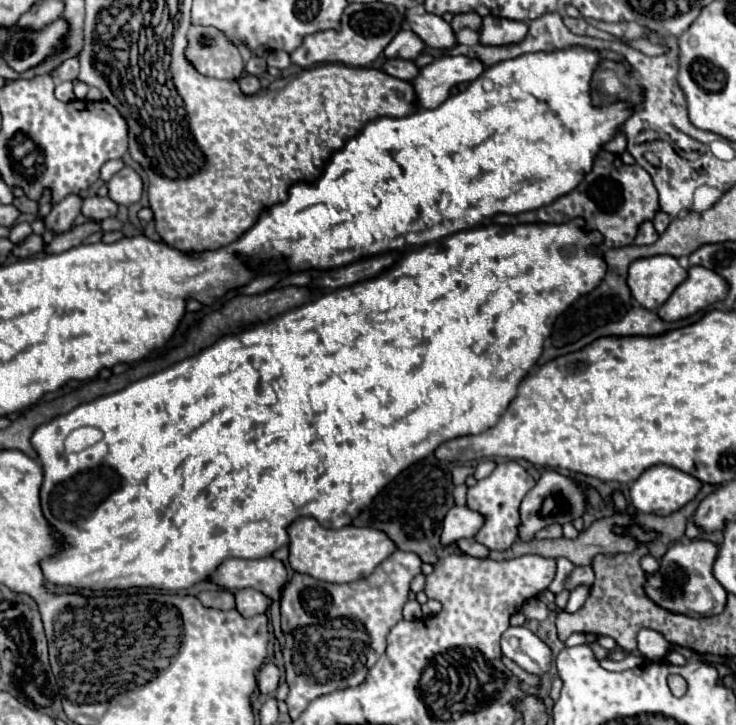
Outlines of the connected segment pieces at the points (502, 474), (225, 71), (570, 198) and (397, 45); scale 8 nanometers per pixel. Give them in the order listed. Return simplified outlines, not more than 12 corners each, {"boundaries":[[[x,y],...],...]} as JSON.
{"boundaries":[[[516,461],[468,489],[484,517],[476,541],[506,551],[518,537],[518,505],[534,479]],[[192,25],[188,59],[214,79],[238,79],[242,57],[214,27]],[[600,151],[574,191],[486,223],[582,217],[612,249],[654,221],[658,193],[640,165]],[[410,29],[384,49],[386,57],[416,59],[424,41]]]}

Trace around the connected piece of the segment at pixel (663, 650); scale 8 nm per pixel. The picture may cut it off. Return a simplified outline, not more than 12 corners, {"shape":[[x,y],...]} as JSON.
{"shape":[[652,629],[636,637],[638,651],[654,661],[666,657],[670,643]]}

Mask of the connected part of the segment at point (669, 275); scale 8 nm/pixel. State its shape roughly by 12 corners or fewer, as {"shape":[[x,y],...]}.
{"shape":[[670,255],[630,265],[632,297],[650,311],[662,307],[688,271]]}

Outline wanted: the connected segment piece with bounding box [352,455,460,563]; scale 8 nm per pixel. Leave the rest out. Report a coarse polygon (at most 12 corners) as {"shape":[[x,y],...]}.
{"shape":[[410,465],[352,525],[436,563],[454,507],[450,467]]}

